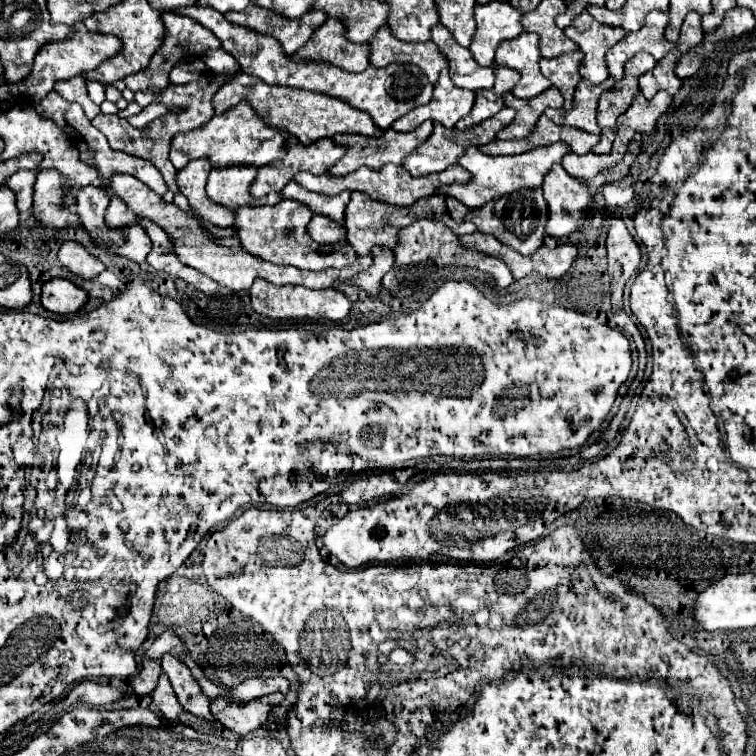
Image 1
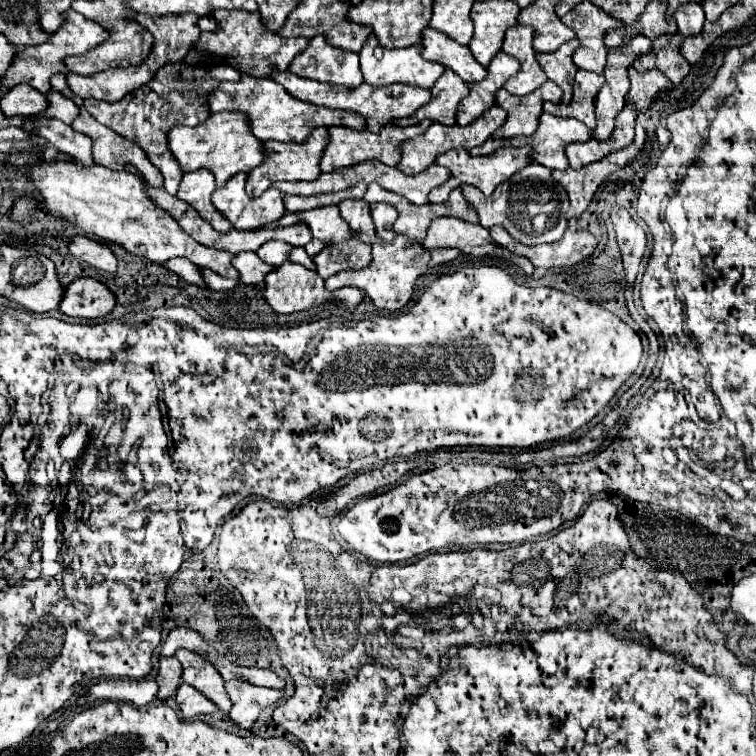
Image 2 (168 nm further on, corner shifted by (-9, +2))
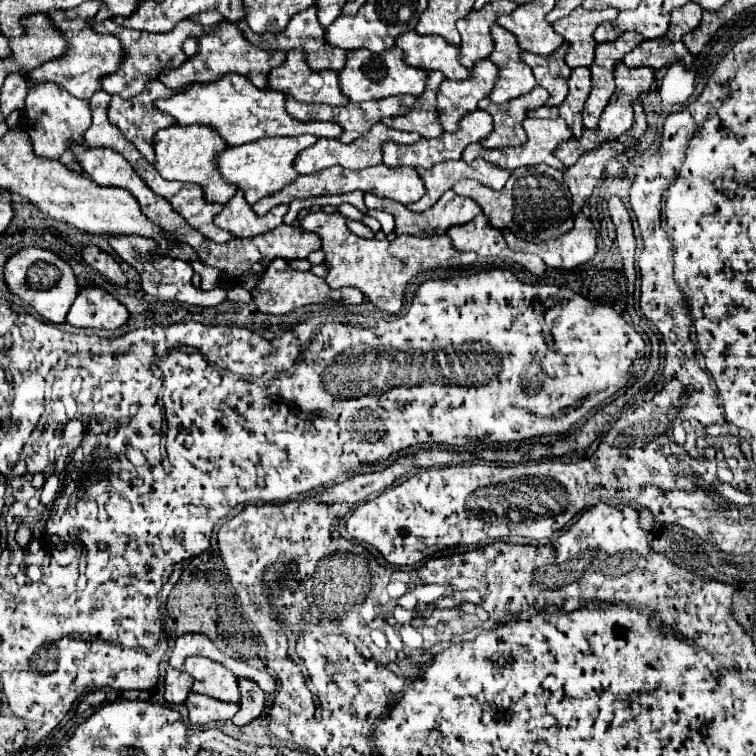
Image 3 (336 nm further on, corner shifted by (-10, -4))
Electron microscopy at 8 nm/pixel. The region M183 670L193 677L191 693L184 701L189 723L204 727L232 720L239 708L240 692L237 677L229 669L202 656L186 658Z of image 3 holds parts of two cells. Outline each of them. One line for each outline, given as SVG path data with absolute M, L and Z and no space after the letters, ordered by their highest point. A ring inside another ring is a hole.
M202 656L186 658L183 670L193 677L191 692L239 704L237 677L229 669Z
M194 692L189 693L183 704L189 723L201 727L232 720L239 708L237 703L227 703Z

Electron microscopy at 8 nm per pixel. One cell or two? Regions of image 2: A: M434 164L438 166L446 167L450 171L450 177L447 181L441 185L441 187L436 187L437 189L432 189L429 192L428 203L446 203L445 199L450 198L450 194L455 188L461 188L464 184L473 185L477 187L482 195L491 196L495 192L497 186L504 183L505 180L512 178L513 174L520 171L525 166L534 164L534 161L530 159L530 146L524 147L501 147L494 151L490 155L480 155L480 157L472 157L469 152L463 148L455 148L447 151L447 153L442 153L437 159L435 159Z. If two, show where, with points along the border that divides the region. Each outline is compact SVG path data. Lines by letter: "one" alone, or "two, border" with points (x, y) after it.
A: one

